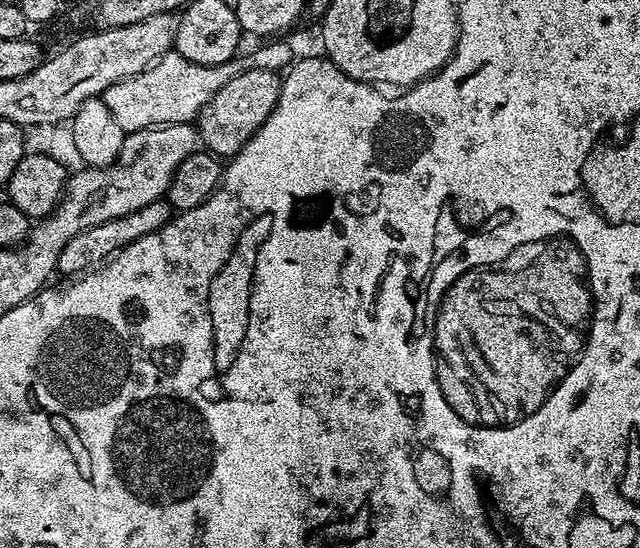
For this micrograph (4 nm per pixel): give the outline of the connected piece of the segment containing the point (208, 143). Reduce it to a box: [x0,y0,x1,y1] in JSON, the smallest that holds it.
[195,68,282,158]

